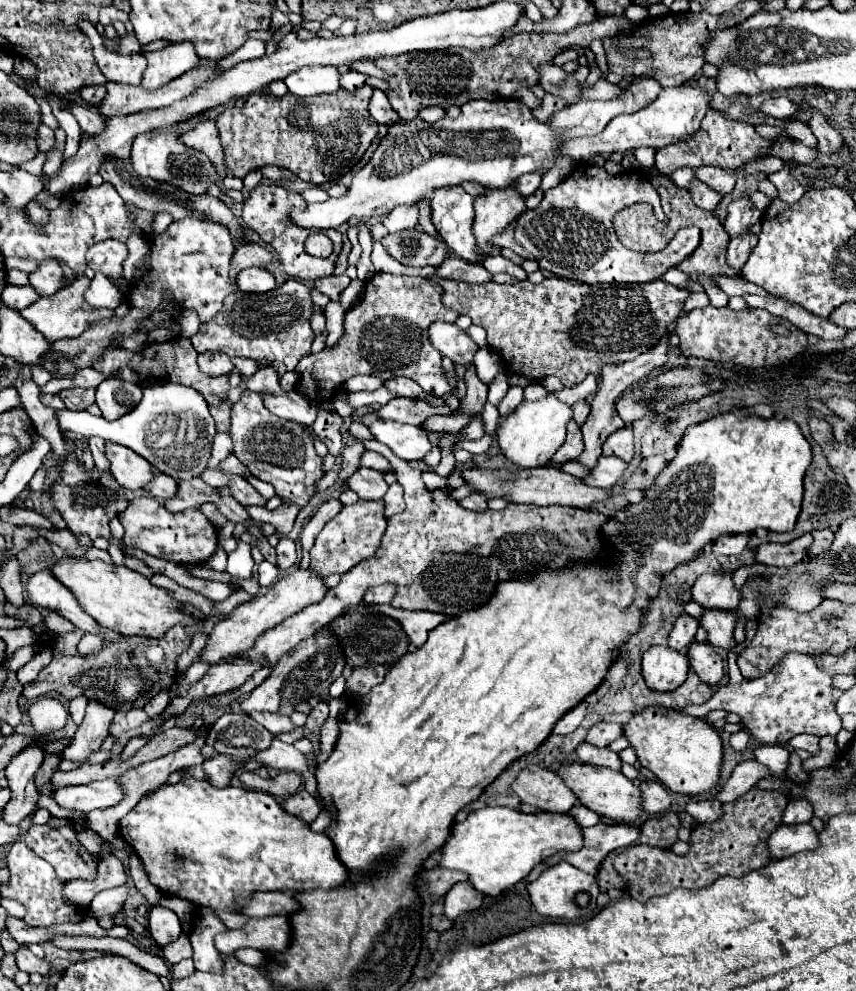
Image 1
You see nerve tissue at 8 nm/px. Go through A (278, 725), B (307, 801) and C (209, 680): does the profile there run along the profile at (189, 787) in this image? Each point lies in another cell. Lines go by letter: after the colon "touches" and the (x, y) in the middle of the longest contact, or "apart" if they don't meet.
A: apart
B: touches (294, 814)
C: apart

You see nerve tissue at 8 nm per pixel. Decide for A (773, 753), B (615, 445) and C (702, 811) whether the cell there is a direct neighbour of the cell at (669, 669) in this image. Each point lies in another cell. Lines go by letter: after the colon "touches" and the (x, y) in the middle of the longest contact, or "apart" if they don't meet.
A: apart
B: apart
C: apart

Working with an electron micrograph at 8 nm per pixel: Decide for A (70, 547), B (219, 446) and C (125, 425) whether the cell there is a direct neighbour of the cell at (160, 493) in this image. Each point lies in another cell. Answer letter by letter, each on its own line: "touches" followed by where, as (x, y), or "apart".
A: apart
B: apart
C: touches (165, 474)

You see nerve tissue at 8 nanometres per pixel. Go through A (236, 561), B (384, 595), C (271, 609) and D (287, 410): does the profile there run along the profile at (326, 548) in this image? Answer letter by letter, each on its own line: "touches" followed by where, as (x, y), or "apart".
A: apart
B: apart
C: touches (317, 572)
D: apart

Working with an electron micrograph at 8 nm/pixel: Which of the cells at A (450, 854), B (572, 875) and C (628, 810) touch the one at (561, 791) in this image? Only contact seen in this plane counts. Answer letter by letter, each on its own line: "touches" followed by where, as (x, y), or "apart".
A: touches (554, 812)
B: apart
C: touches (568, 786)

